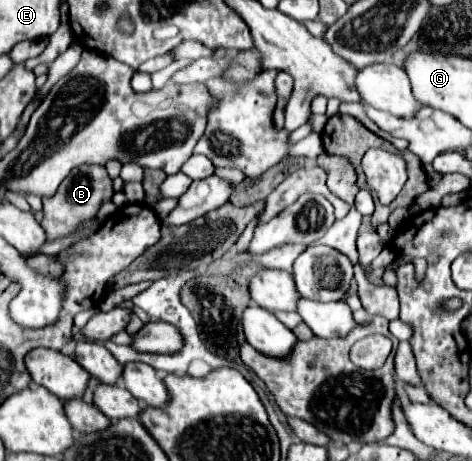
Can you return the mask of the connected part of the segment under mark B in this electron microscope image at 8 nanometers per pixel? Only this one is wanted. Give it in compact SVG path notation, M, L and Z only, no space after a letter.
M90 166L90 174L70 174L68 178L64 178L64 182L60 184L60 190L52 196L52 198L44 198L42 204L42 212L44 212L44 220L42 220L42 228L48 234L48 240L56 240L62 238L66 234L70 234L74 230L74 226L78 226L82 220L92 218L98 214L100 206L110 200L114 194L112 188L112 180L108 178L108 172L104 166Z

